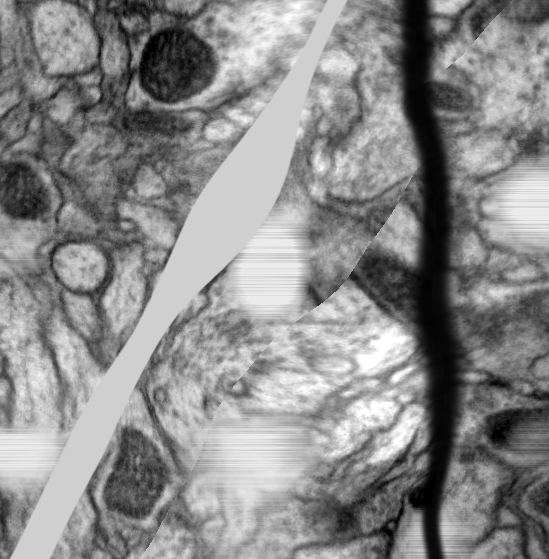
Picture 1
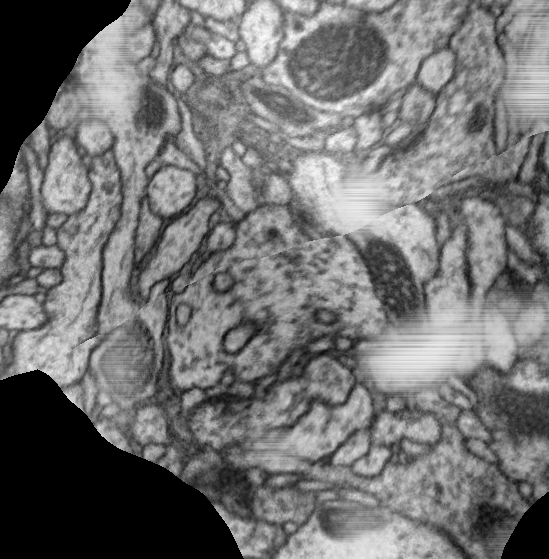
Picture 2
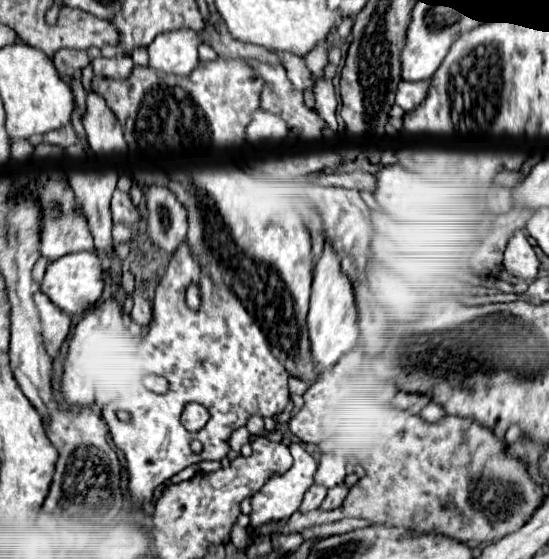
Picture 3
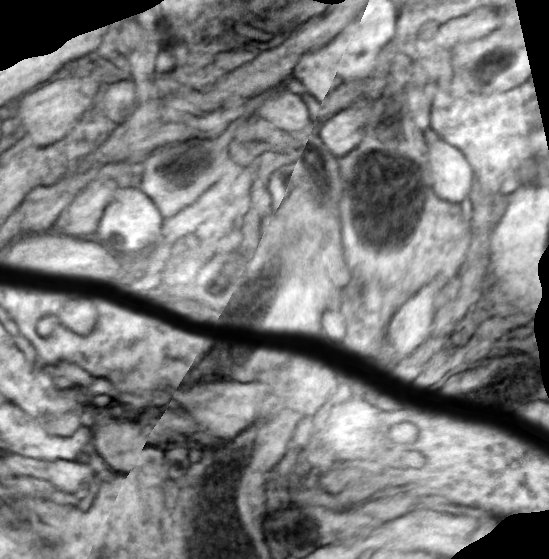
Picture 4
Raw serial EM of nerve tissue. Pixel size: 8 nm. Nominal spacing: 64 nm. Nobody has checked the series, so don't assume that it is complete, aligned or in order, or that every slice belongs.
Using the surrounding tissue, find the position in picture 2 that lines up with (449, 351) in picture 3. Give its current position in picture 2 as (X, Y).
(509, 409)

